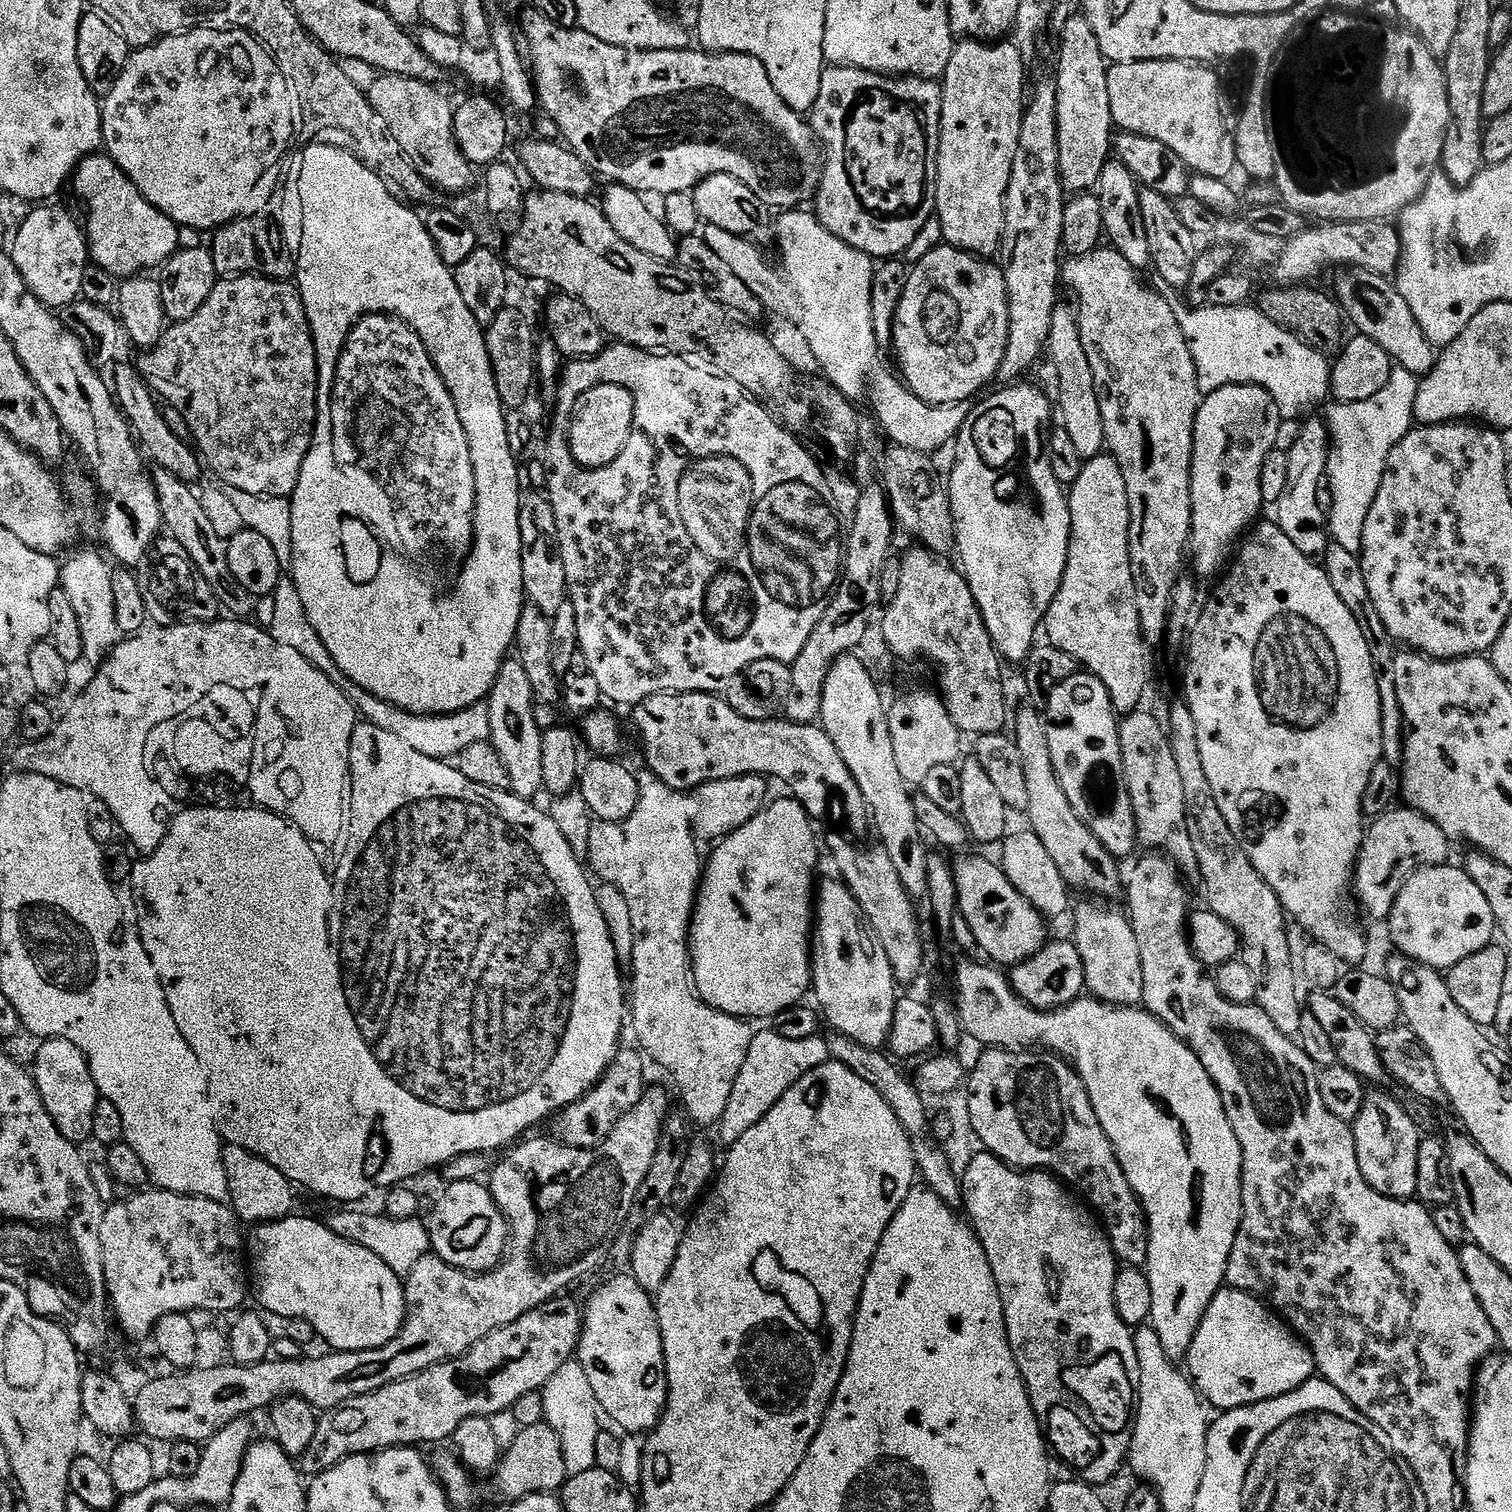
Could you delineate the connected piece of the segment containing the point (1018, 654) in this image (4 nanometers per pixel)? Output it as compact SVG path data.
M1021 382L1013 383L1011 386L1004 386L1004 389L1001 392L996 392L993 396L988 396L984 401L981 402L977 408L973 407L971 411L969 411L968 417L965 418L963 426L960 428L960 435L958 439L955 441L954 447L956 447L956 461L952 464L952 473L949 474L948 480L946 479L946 491L948 494L948 506L952 510L952 519L954 521L954 527L956 529L956 543L954 545L955 551L958 553L960 551L960 561L958 561L959 567L962 569L965 580L968 581L968 589L971 590L972 596L976 600L976 605L978 606L978 610L982 614L982 618L984 619L984 625L986 626L986 630L990 638L992 639L992 644L996 648L997 653L1001 657L1004 656L1008 660L1013 660L1017 666L1023 665L1025 661L1027 661L1028 653L1032 651L1034 645L1037 643L1036 640L1036 628L1041 627L1042 621L1045 616L1048 615L1048 607L1052 604L1052 599L1056 597L1056 592L1060 589L1060 580L1064 576L1064 567L1066 566L1066 558L1068 557L1068 535L1070 534L1070 530L1072 527L1070 526L1070 510L1068 509L1068 497L1066 495L1065 489L1062 487L1060 489L1060 484L1056 481L1056 476L1052 473L1052 468L1047 464L1046 461L1040 460L1040 457L1043 456L1044 452L1044 436L1040 431L1044 428L1044 419L1048 416L1048 404L1050 408L1050 400L1043 396L1042 393L1039 392L1036 388L1031 388L1028 384L1020 384Z

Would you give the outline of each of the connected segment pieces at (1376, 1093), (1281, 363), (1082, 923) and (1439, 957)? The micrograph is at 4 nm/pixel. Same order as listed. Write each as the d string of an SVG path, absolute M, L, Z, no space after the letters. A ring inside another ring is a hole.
M1372 1090L1365 1095L1364 1104L1360 1108L1356 1119L1350 1124L1354 1134L1354 1146L1358 1154L1358 1170L1362 1170L1362 1178L1370 1182L1378 1194L1386 1194L1395 1200L1411 1200L1416 1196L1418 1186L1418 1146L1422 1133L1416 1126L1412 1115L1402 1107L1395 1095L1384 1093L1384 1090Z
M1227 304L1226 306L1184 306L1177 311L1182 334L1186 338L1186 346L1190 350L1190 358L1194 362L1196 384L1201 393L1207 394L1225 388L1228 384L1257 384L1265 388L1270 398L1276 403L1276 411L1281 417L1296 416L1303 408L1316 404L1319 400L1330 396L1330 360L1320 352L1315 352L1308 344L1304 344L1293 332L1270 322L1270 318L1259 307Z
M1096 898L1084 899L1088 900L1076 908L1070 936L1082 958L1085 989L1095 999L1105 1000L1107 1004L1139 1005L1144 998L1144 983L1138 938L1134 938L1132 921L1121 909L1119 912L1116 908L1103 908L1100 905L1103 903Z
M1445 862L1413 872L1402 886L1386 921L1388 936L1399 955L1409 956L1437 970L1450 969L1462 962L1462 958L1470 958L1470 954L1489 947L1493 943L1492 935L1495 937L1498 932L1494 910L1490 910L1490 902L1486 902L1482 890L1474 886L1474 878L1465 874L1463 867L1451 868L1450 865Z

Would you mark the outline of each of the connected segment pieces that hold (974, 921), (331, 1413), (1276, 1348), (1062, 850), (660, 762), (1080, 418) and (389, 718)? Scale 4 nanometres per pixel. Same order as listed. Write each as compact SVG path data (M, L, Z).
M964 856L954 864L958 910L969 922L976 939L976 948L989 956L996 966L1015 966L1035 955L1049 939L1046 918L1006 878L1004 869L995 859Z
M561 1294L548 1300L542 1306L522 1314L522 1318L486 1334L486 1338L478 1341L471 1350L455 1356L453 1360L445 1360L416 1376L396 1380L370 1394L355 1396L327 1409L317 1419L310 1446L306 1446L306 1450L298 1458L301 1473L305 1477L315 1478L351 1456L380 1452L383 1448L425 1446L424 1444L432 1444L435 1440L447 1441L455 1434L459 1424L468 1418L490 1417L499 1411L512 1409L523 1395L540 1392L558 1368L573 1359L580 1342L582 1304L568 1295L572 1294Z
M1231 1286L1225 1287L1223 1290L1216 1293L1210 1302L1208 1309L1206 1310L1204 1317L1202 1318L1200 1325L1198 1326L1194 1338L1192 1339L1192 1345L1188 1350L1186 1357L1187 1375L1190 1377L1195 1389L1200 1393L1201 1397L1209 1405L1213 1404L1214 1407L1220 1408L1216 1410L1227 1410L1230 1408L1244 1408L1248 1404L1257 1404L1263 1400L1269 1400L1275 1396L1281 1396L1287 1392L1292 1392L1295 1388L1301 1388L1301 1386L1308 1380L1313 1379L1316 1372L1316 1363L1312 1357L1312 1351L1308 1349L1307 1344L1272 1311L1271 1307L1265 1301L1261 1300L1259 1296L1252 1296L1248 1292L1243 1292L1237 1288Z
M1020 708L1016 712L1016 732L1014 739L1018 754L1022 760L1022 774L1026 776L1026 798L1028 807L1026 815L1031 831L1038 834L1042 846L1046 846L1047 853L1054 860L1054 866L1062 874L1062 878L1073 889L1085 888L1085 893L1095 894L1097 897L1121 895L1122 872L1116 869L1117 861L1094 838L1094 834L1074 814L1074 806L1070 806L1070 798L1062 790L1056 777L1054 766L1050 762L1050 746L1046 746L1044 733L1045 721L1032 708Z
M659 692L656 696L645 697L631 712L632 724L644 739L647 771L656 775L666 786L691 790L708 780L744 778L756 774L752 772L758 772L762 776L773 776L774 779L781 780L809 817L822 815L828 808L828 799L837 792L844 803L844 812L854 827L862 827L869 819L868 807L864 805L858 782L854 782L850 770L846 770L846 762L842 762L838 746L834 746L819 723L795 724L787 718L751 720L737 714L719 695L706 692Z
M1058 304L1055 309L1053 309L1051 318L1050 318L1050 334L1048 335L1048 342L1046 345L1046 357L1052 363L1052 368L1056 371L1056 400L1054 396L1054 404L1060 407L1060 420L1064 423L1064 432L1068 435L1068 440L1072 443L1072 448L1074 451L1080 455L1080 458L1091 458L1097 456L1101 453L1101 450L1105 447L1104 442L1104 427L1102 426L1102 414L1100 413L1100 403L1096 397L1096 387L1094 386L1094 378L1090 374L1090 362L1086 362L1086 350L1082 350L1082 338L1080 337L1080 331L1076 325L1076 315L1075 311L1069 306L1066 307L1064 304Z
M281 578L277 582L276 588L270 593L271 600L272 625L270 625L270 631L275 640L282 642L282 646L290 646L293 650L298 650L298 654L302 654L302 658L306 658L306 662L310 662L315 668L322 670L322 674L326 674L326 678L330 678L330 682L334 682L334 686L338 686L338 690L342 690L342 694L346 694L348 701L354 705L357 713L367 723L378 726L378 730L387 730L389 734L395 734L401 742L407 742L413 750L418 750L418 754L437 758L455 757L463 745L473 744L476 740L481 739L481 725L479 728L475 718L468 716L467 711L441 716L415 716L413 712L395 708L390 702L362 690L362 686L358 686L354 682L350 682L350 678L346 678L346 674L342 674L342 670L338 670L338 666L330 658L330 650L326 650L326 646L322 646L314 626L310 626L306 612L302 610L302 600L298 598L298 590L290 578Z

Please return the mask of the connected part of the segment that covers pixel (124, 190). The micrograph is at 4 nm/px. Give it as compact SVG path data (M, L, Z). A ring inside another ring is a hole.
M89 154L76 165L74 184L76 192L88 211L88 224L86 220L86 241L88 254L93 265L101 267L115 278L131 278L137 274L145 273L148 269L159 269L165 262L171 260L172 255L181 247L181 229L166 214L157 212L155 208L146 207L144 196L132 184L131 178L112 161L107 154ZM145 208L144 217L139 220L136 212Z

